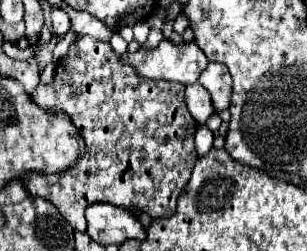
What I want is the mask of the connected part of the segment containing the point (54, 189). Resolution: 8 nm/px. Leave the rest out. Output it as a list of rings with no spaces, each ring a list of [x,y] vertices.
[[[84,36],[74,42],[54,70],[54,80],[48,86],[38,86],[32,94],[36,104],[42,108],[52,108],[64,112],[70,122],[76,126],[80,136],[86,140],[86,154],[78,160],[72,170],[60,174],[28,174],[24,176],[24,186],[32,196],[40,196],[52,202],[58,212],[68,220],[74,230],[86,232],[84,210],[96,202],[118,204],[130,210],[134,216],[136,212],[144,212],[150,218],[170,218],[176,210],[176,200],[182,188],[188,184],[194,162],[196,162],[196,148],[194,148],[194,132],[196,120],[190,116],[186,102],[184,102],[184,86],[168,80],[148,82],[148,78],[140,78],[136,70],[124,66],[110,48],[108,42],[94,40],[92,36]]]

